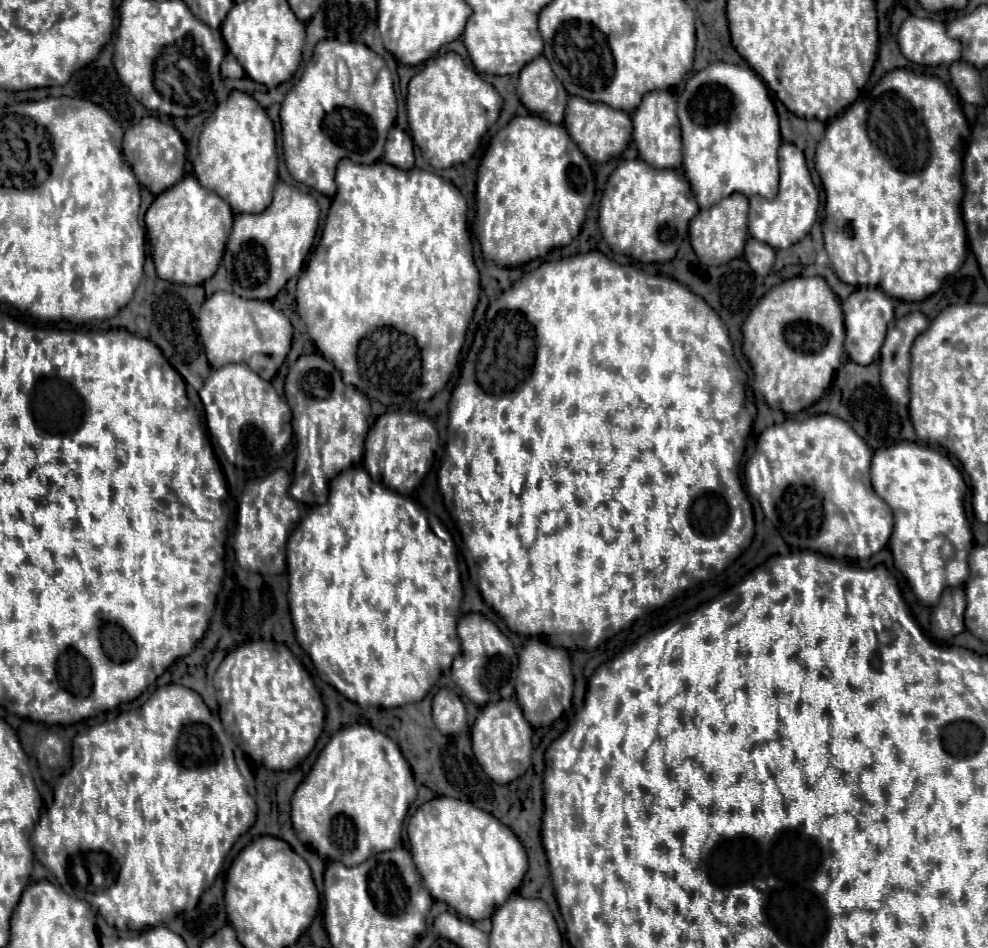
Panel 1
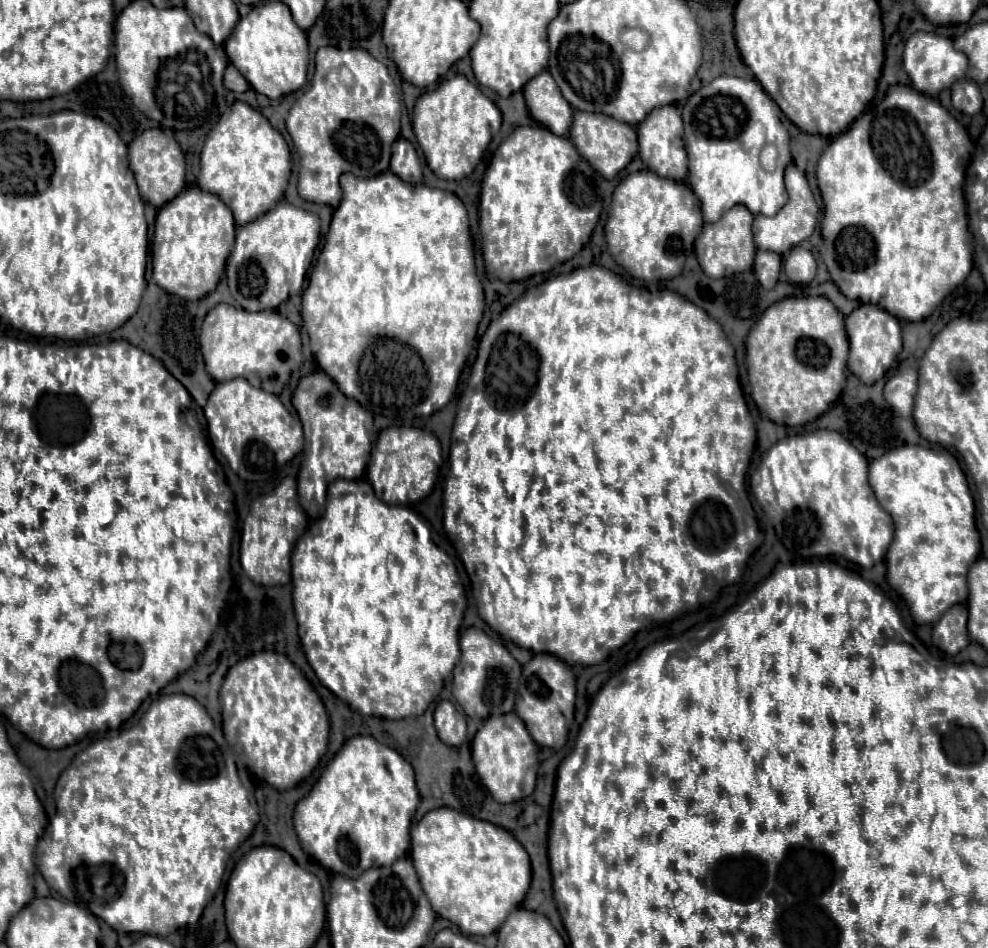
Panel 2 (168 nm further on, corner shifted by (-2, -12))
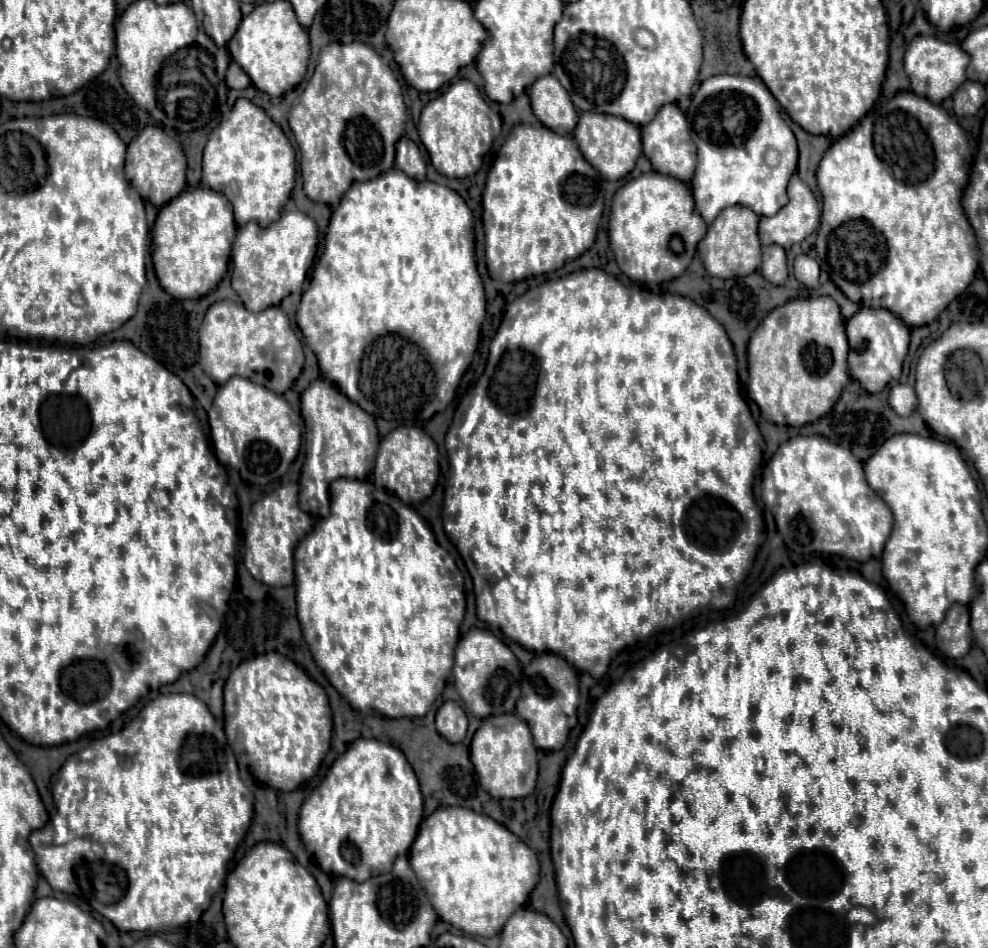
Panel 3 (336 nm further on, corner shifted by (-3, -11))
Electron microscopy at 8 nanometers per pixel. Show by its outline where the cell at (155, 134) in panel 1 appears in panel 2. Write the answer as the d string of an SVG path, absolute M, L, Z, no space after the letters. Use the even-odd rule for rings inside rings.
M159 128L145 130L141 136L131 140L129 166L135 174L141 198L155 208L161 208L163 204L173 200L173 196L177 196L185 188L185 156L183 156L177 140L165 136Z

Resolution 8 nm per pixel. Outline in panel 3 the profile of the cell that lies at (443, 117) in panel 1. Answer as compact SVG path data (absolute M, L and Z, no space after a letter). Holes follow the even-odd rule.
M468 79L452 83L440 97L430 101L422 109L418 123L420 139L430 153L434 169L446 177L458 179L472 177L480 169L484 155L490 151L501 128L499 113L491 108L489 102L480 95L478 87Z

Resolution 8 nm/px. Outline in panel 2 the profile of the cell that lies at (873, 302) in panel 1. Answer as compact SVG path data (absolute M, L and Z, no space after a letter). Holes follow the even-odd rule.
M863 304L845 318L845 330L849 336L849 360L847 360L849 370L865 384L873 384L879 378L883 378L889 366L895 362L897 354L901 352L899 320L879 306Z

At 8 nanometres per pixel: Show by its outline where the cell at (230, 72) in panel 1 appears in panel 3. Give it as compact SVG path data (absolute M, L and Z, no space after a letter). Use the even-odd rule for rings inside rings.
M232 61L226 71L226 85L230 89L246 89L250 87L250 77L242 71L242 67L238 67L238 63Z

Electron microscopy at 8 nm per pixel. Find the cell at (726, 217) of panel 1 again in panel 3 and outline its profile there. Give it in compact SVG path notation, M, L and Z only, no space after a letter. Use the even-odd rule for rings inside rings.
M728 207L708 227L706 237L702 239L702 243L698 243L698 255L712 277L746 277L760 267L762 247L758 239L758 221L760 217L754 215L754 211L750 211L748 207Z

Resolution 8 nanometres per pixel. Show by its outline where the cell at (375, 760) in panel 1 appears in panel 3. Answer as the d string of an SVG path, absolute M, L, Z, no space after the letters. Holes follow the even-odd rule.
M358 739L332 763L324 781L302 803L298 831L306 851L318 861L324 873L362 883L374 875L380 875L382 871L390 871L390 863L408 853L422 821L422 813L424 799L406 757L388 743L376 739Z

